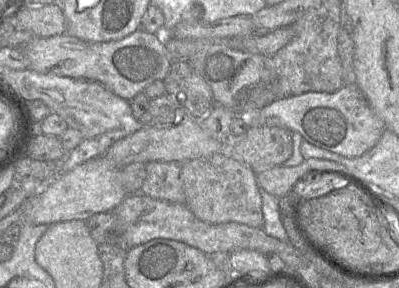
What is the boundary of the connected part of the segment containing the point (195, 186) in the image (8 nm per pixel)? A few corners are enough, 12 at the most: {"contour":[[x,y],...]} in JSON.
{"contour":[[228,151],[181,163],[200,220],[262,228],[256,173]]}

